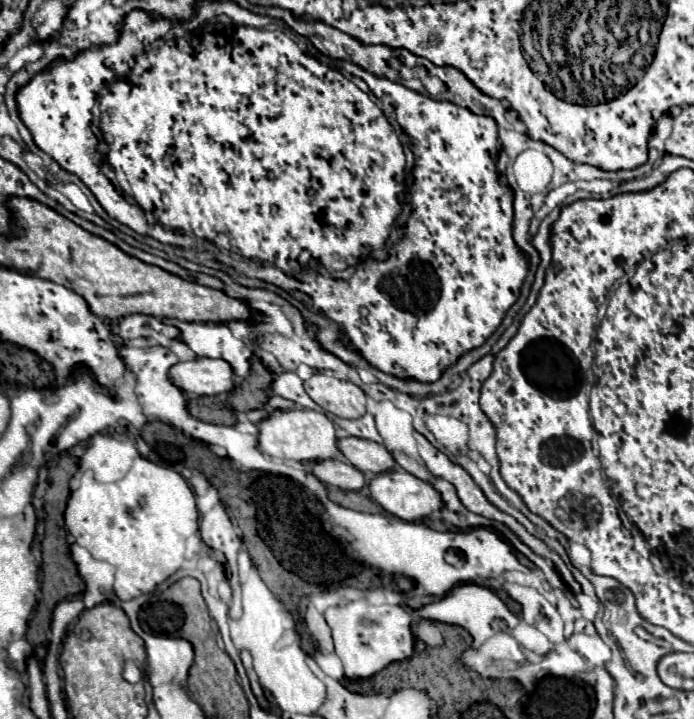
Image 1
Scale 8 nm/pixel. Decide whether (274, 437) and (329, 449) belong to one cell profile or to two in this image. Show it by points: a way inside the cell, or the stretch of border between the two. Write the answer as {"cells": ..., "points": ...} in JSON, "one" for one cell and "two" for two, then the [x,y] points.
{"cells":"one","points":[[298,451]]}

